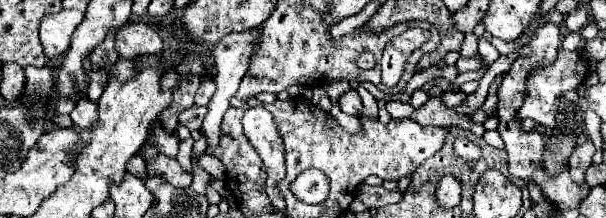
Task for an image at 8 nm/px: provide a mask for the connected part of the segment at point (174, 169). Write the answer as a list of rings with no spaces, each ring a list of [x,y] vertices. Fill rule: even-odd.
[[[159,153],[151,163],[147,163],[147,171],[149,175],[165,177],[173,187],[181,187],[181,189],[189,187],[193,181],[193,175],[183,171],[183,167],[175,157],[163,157],[163,153]]]

